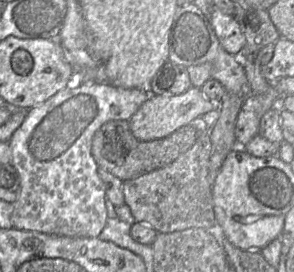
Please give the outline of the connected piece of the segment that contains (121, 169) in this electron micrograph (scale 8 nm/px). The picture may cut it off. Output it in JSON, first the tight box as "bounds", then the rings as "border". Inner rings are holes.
{"bounds":[92,120,199,181],"border":[[[112,120],[103,124],[94,134],[92,156],[98,167],[122,181],[127,181],[172,163],[178,156],[192,147],[198,135],[199,125],[187,124],[165,138],[140,141],[132,134],[129,121]]]}

